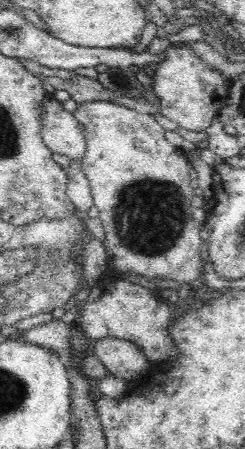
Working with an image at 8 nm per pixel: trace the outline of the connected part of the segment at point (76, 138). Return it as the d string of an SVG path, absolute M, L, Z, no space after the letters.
M48 94L42 103L41 133L47 147L67 156L70 161L83 160L87 150L86 139L73 113L66 111L53 94Z

